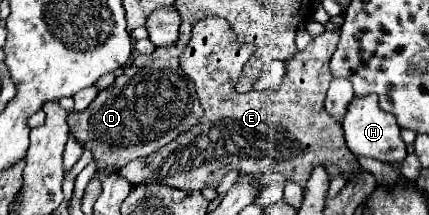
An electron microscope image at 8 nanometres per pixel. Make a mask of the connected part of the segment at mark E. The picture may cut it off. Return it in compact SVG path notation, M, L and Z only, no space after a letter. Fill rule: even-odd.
M209 16L193 26L191 42L181 54L179 64L181 70L193 78L205 116L169 146L129 162L117 174L127 178L131 186L163 184L179 190L217 188L223 176L233 170L241 174L279 172L281 176L291 176L291 180L303 188L315 166L323 166L329 178L341 174L347 182L361 176L357 158L345 146L341 124L323 108L325 92L331 82L329 60L337 48L339 32L325 30L311 40L303 52L287 60L287 74L277 90L251 90L249 94L237 94L235 82L239 74L235 74L235 70L227 72L227 66L235 66L235 60L231 60L235 58L235 42L237 34L229 28L229 22L219 16Z

